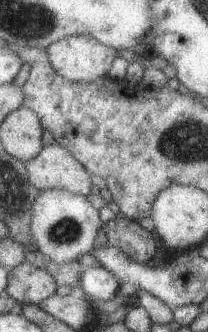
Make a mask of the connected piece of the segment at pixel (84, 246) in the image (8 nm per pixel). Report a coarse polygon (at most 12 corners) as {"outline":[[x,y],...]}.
{"outline":[[40,191],[32,229],[54,263],[93,250],[101,220],[83,195]]}

